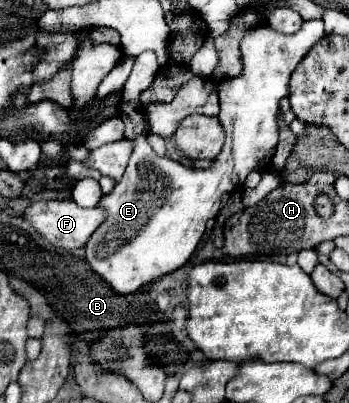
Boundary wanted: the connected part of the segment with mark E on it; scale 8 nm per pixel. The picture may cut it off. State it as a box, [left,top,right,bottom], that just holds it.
[86,20,324,294]

